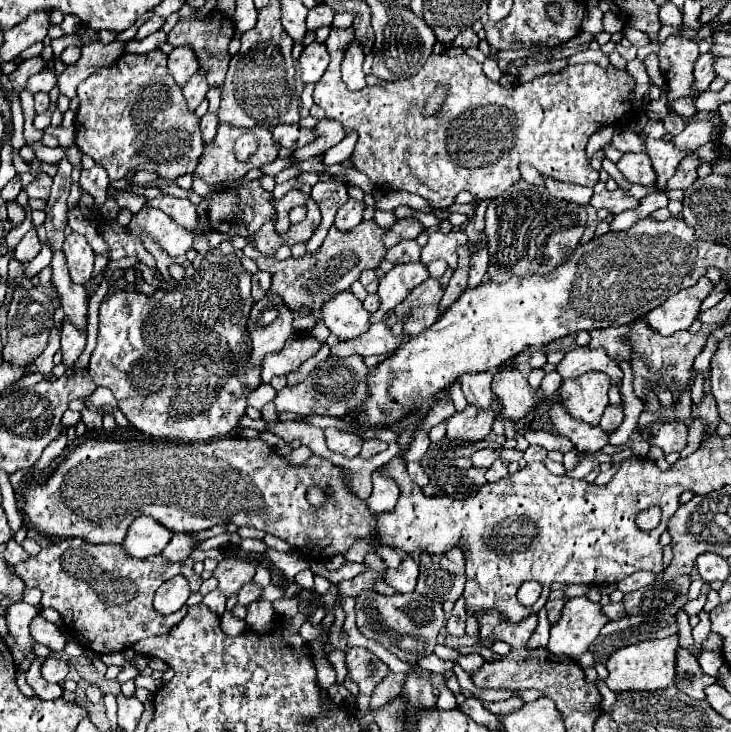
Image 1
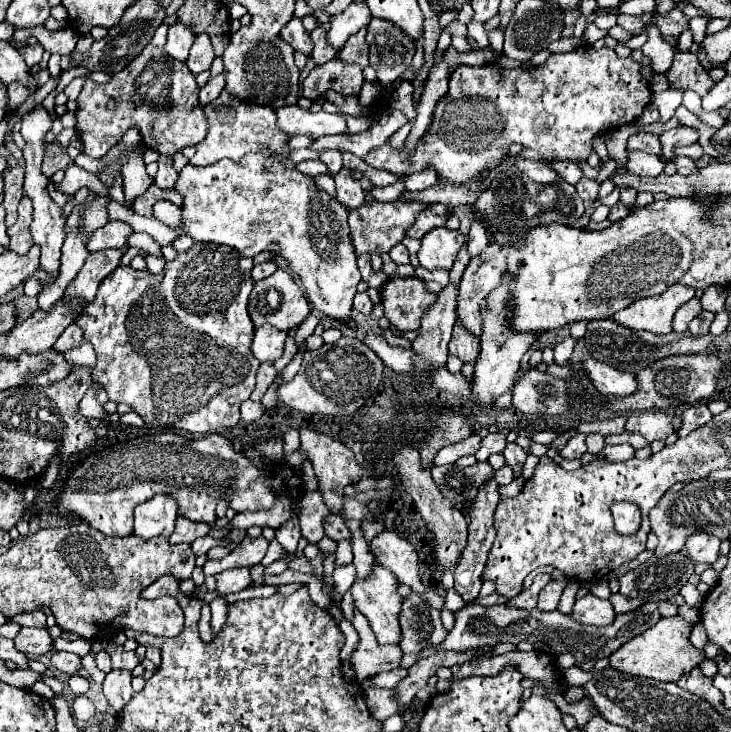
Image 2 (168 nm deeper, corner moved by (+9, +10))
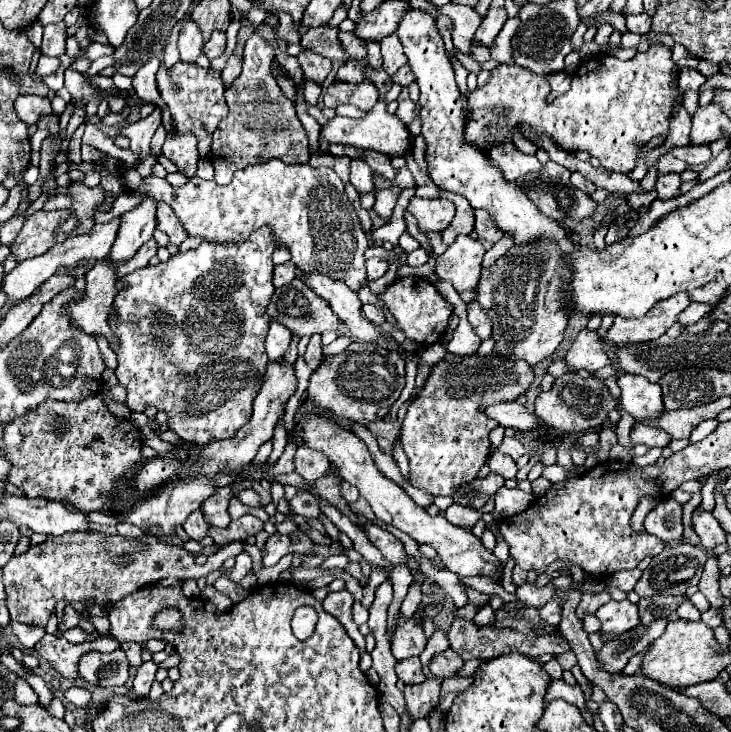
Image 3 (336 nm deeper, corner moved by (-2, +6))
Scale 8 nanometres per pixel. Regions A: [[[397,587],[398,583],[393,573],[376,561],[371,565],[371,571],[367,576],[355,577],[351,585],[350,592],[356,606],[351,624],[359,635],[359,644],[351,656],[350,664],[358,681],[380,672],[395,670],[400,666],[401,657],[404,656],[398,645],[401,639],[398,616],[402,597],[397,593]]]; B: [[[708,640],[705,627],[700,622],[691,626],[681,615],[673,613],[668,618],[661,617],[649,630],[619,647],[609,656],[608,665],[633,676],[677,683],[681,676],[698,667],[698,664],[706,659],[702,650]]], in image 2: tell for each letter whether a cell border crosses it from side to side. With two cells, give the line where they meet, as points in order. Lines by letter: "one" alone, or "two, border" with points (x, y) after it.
A: two, border (355, 609), (368, 622), (374, 637), (379, 643), (397, 644)
B: two, border (691, 626), (688, 640), (701, 651)

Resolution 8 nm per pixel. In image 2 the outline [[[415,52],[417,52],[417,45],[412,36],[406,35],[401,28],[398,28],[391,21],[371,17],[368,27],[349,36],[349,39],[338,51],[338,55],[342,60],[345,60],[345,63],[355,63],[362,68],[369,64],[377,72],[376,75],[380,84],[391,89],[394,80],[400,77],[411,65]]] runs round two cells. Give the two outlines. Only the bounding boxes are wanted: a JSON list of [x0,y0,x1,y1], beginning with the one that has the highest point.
[[366,17,417,89],[338,29,369,67]]

